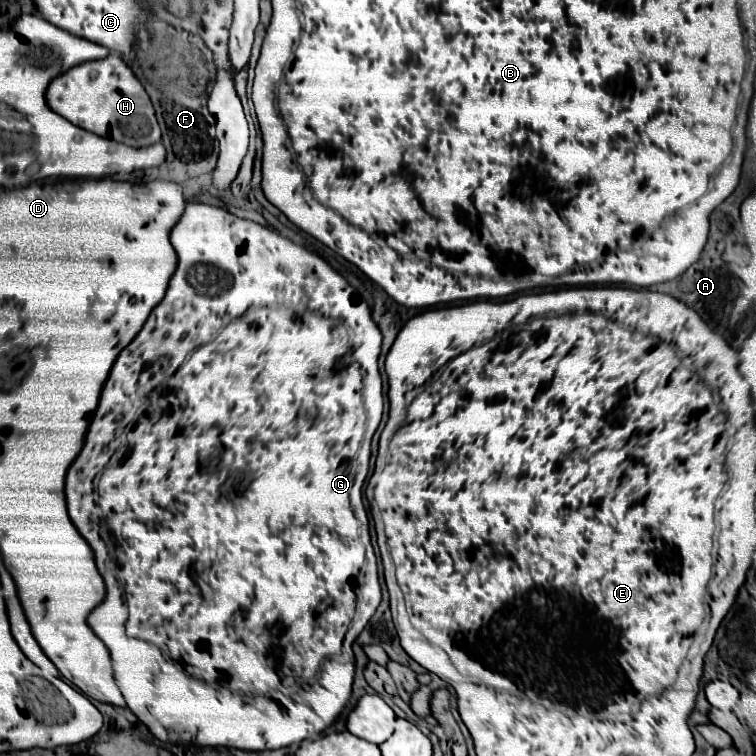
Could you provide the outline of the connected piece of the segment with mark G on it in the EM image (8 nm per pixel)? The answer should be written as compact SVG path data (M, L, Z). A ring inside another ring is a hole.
M189 203L185 207L185 213L181 215L181 219L171 231L171 243L177 251L179 265L175 275L169 281L167 295L151 311L139 335L117 357L109 373L109 379L103 387L99 407L89 425L85 445L67 471L65 495L67 495L69 517L75 523L77 531L85 537L85 541L95 551L97 569L103 575L107 585L105 601L89 613L87 621L95 631L95 635L107 645L111 653L113 677L125 695L127 707L139 717L141 723L149 727L149 731L159 741L211 745L211 747L221 745L221 747L235 747L245 751L263 751L263 749L281 749L287 745L299 745L301 741L311 739L321 731L325 731L343 711L347 699L351 697L351 685L355 673L355 655L353 655L352 645L381 603L381 587L377 579L377 557L369 537L369 518L363 504L362 490L369 471L372 437L383 415L382 380L377 367L377 357L381 353L383 337L379 327L371 319L371 311L367 303L357 297L355 289L339 273L335 273L315 253L277 235L277 231L273 228L257 225L247 219L239 219L233 213L211 205ZM267 429L279 429L277 447L275 447L275 439L263 441L263 445L255 449L255 465L263 465L263 469L255 469L255 473L251 473L251 457L247 457L247 453L251 453L251 441L255 441L255 437L263 437ZM99 473L103 475L99 481L99 505L95 505L93 479ZM101 515L105 515L105 527L113 535L117 573L115 573L115 561L109 557L105 541L99 535ZM119 583L125 589L127 605L131 605L129 621L127 621L127 605L123 605L123 589L119 589Z

